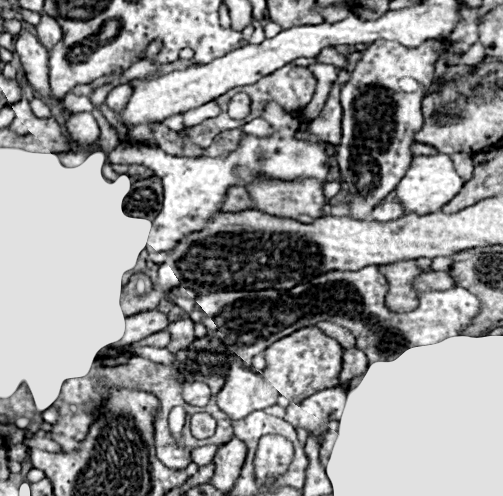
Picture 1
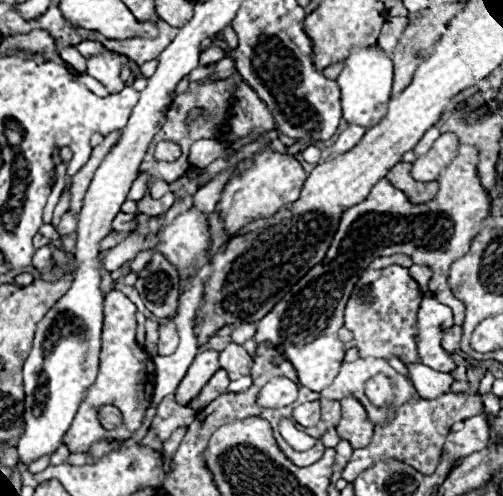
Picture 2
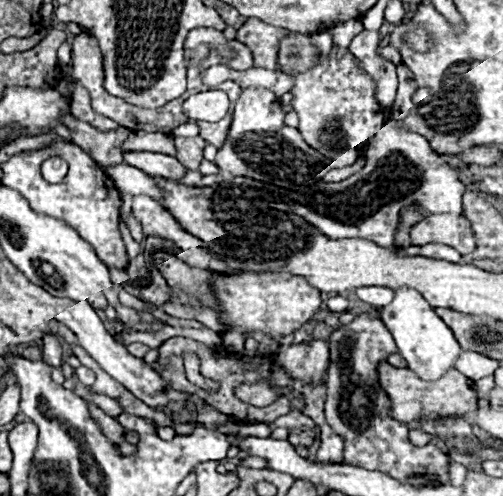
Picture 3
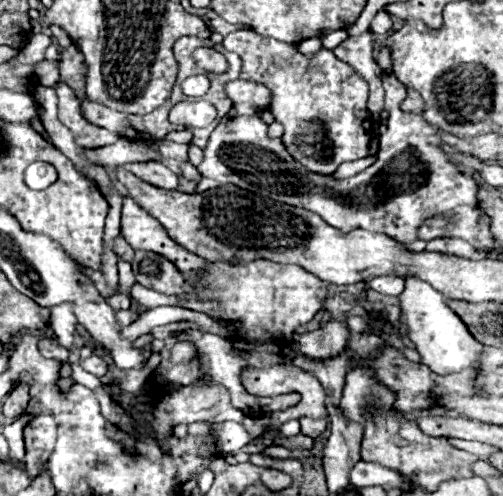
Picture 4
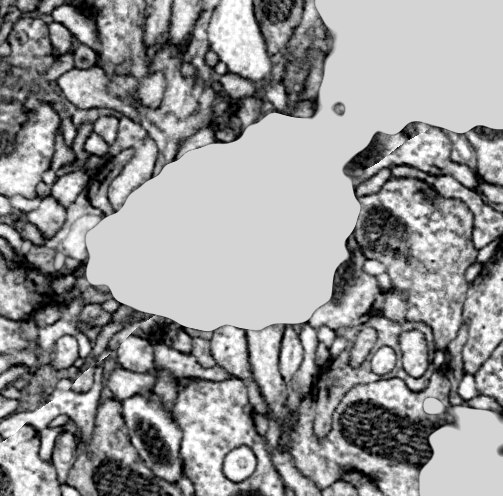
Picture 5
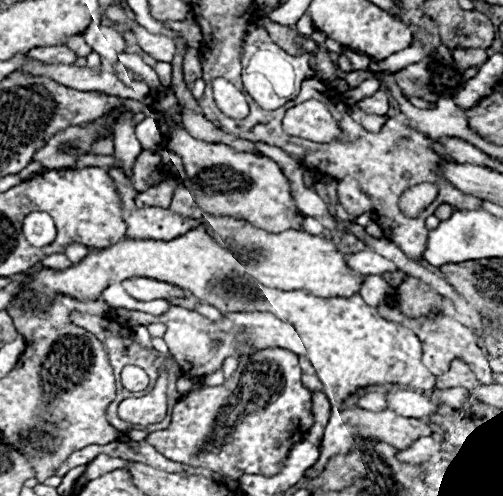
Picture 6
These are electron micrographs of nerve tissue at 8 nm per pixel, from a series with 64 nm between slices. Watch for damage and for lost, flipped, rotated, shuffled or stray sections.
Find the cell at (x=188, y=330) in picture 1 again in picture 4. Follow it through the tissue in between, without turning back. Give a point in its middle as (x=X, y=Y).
(x=171, y=154)

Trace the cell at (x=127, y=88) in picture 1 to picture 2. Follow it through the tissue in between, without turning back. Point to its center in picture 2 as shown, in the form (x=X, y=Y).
(x=66, y=223)

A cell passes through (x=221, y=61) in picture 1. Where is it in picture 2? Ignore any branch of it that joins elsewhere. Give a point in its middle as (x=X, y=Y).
(x=62, y=362)

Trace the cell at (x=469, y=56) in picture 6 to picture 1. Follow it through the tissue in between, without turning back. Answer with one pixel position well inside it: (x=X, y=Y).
(x=403, y=0)

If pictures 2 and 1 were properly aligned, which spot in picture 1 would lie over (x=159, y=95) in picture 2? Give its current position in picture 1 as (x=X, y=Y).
(x=265, y=57)

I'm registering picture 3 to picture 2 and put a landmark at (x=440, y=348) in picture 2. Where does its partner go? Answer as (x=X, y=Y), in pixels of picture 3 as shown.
(x=369, y=55)

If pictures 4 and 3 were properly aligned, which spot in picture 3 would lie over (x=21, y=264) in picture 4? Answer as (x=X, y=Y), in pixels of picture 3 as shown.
(x=34, y=256)

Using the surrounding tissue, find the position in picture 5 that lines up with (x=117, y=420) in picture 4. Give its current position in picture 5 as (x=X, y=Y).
(x=29, y=306)

